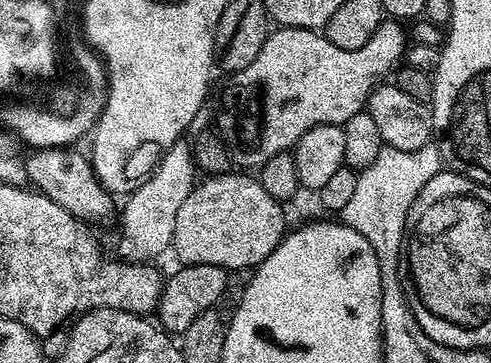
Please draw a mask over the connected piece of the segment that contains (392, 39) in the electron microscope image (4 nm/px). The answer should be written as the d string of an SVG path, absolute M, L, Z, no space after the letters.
M382 20L379 28L375 28L375 36L371 36L371 40L367 40L367 44L363 44L363 48L355 48L354 50L335 48L335 44L331 44L331 40L327 40L324 33L316 30L304 30L303 28L295 28L294 26L282 26L274 29L270 33L267 44L263 44L263 49L260 50L259 56L255 56L255 60L251 60L251 64L248 64L247 68L243 68L241 71L232 75L231 80L233 80L233 83L226 88L225 95L221 98L221 111L219 108L215 114L216 125L221 125L221 130L219 129L220 141L228 151L228 157L231 159L232 165L237 168L249 168L245 166L260 168L263 164L267 164L267 160L271 160L277 154L292 151L300 138L309 129L313 129L317 125L335 125L342 127L347 120L351 120L351 116L362 113L366 109L369 95L377 89L379 83L384 79L381 77L384 74L388 74L388 76L392 75L402 65L403 59L406 57L407 30L405 26L404 28L401 26L404 25L397 20Z

